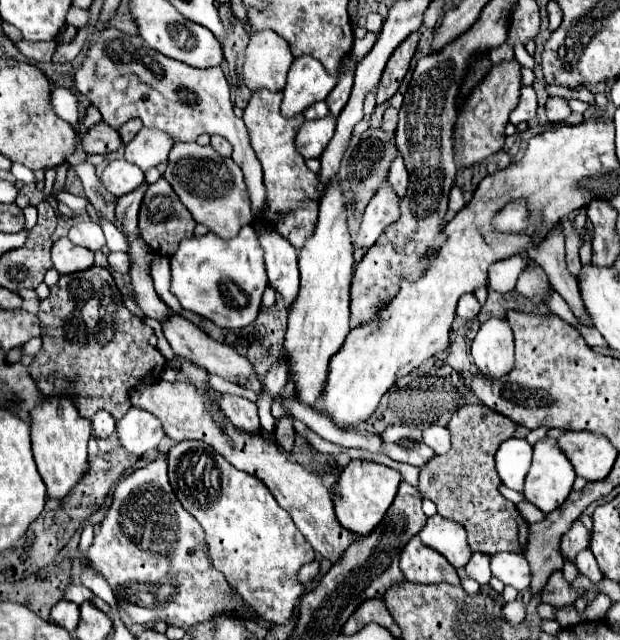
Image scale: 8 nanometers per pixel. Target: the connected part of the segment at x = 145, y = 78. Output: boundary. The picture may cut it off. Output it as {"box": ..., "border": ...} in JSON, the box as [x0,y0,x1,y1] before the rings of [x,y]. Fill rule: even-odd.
{"box":[75,29,267,215],"border":[[[107,29],[101,39],[87,51],[85,63],[75,75],[77,89],[99,107],[103,121],[113,129],[119,129],[133,117],[139,117],[145,127],[157,127],[171,133],[175,141],[195,141],[199,135],[223,135],[233,145],[231,159],[241,167],[245,183],[251,195],[253,215],[261,215],[267,207],[263,173],[255,151],[249,145],[249,137],[243,119],[237,119],[231,109],[229,83],[221,67],[197,69],[181,61],[169,59],[159,51],[153,51],[143,37],[127,35],[119,29]]]}

